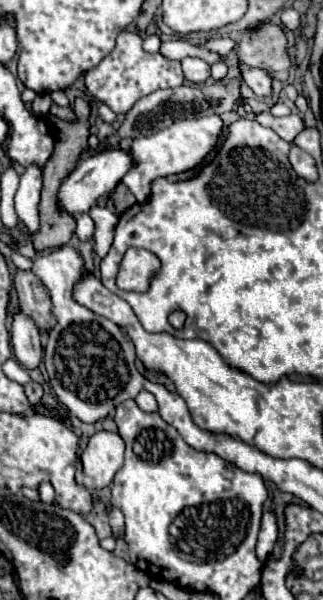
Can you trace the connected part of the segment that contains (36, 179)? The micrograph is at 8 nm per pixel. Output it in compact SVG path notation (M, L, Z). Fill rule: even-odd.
M28 166L26 172L20 176L20 186L16 192L16 214L32 234L36 234L40 228L38 216L40 190L42 190L42 170L38 166Z

